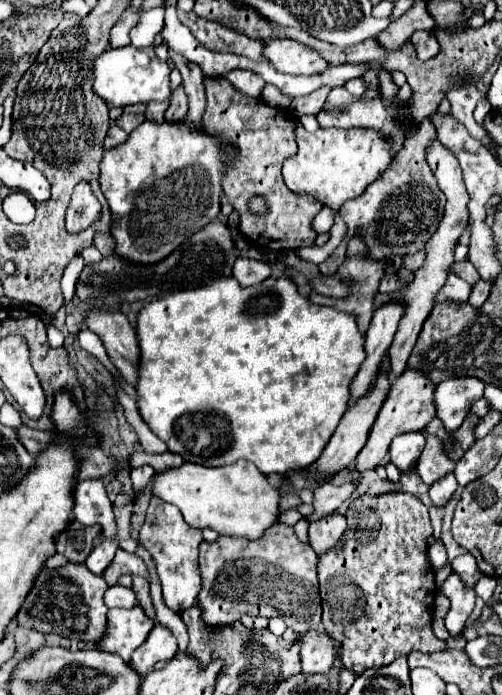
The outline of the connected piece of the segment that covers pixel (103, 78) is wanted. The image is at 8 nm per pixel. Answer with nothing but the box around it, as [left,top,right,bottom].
[94,32,170,106]

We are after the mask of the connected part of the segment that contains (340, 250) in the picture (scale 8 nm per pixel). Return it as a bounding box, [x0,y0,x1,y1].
[320,242,346,276]

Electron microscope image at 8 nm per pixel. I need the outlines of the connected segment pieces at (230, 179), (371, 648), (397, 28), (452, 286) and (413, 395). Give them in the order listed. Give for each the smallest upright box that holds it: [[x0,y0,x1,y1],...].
[[204,78,322,252],[318,492,446,674],[380,2,436,50],[436,272,470,304],[350,368,436,472]]

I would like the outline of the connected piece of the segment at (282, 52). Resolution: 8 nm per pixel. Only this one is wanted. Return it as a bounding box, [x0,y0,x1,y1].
[264,38,328,74]

